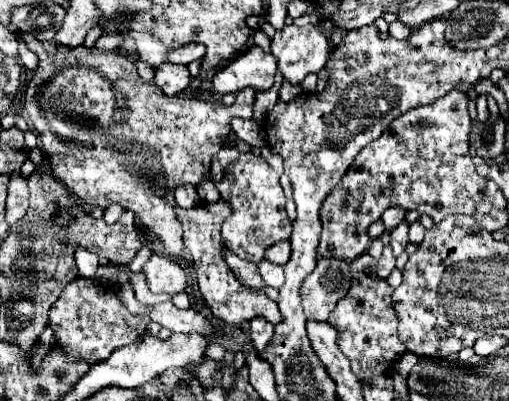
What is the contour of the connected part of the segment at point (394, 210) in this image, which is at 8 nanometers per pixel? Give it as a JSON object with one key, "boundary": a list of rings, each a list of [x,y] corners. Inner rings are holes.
{"boundary":[[[390,207],[390,209],[386,209],[384,215],[382,215],[382,221],[384,221],[384,225],[386,225],[386,231],[392,231],[396,225],[400,225],[400,223],[404,221],[404,215],[406,215],[406,211],[400,209],[400,207]]]}

